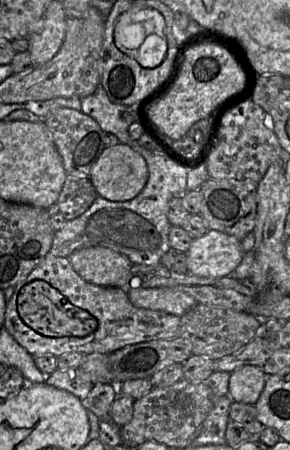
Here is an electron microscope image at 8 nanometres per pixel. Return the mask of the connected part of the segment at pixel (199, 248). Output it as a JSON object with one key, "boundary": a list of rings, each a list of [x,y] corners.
{"boundary":[[[217,230],[193,239],[186,253],[188,273],[202,278],[231,276],[241,263],[241,241]]]}

